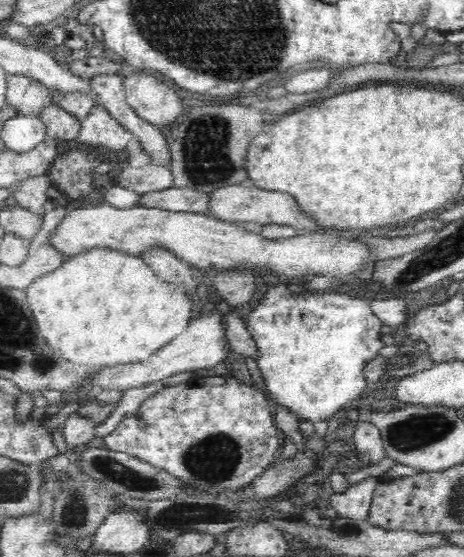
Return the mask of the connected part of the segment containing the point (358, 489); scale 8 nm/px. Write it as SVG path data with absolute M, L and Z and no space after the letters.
M368 478L350 487L343 494L330 496L330 506L338 518L367 521L370 515L374 490L378 487L376 478Z

